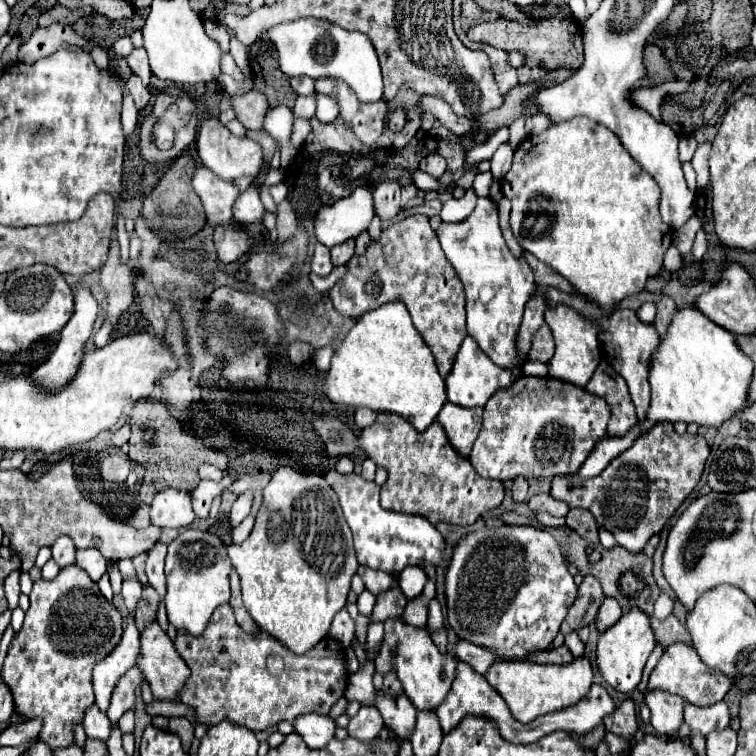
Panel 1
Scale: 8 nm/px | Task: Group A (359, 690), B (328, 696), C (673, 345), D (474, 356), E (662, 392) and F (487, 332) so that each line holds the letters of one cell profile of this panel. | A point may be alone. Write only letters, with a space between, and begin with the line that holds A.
A
B
C E
D
F

